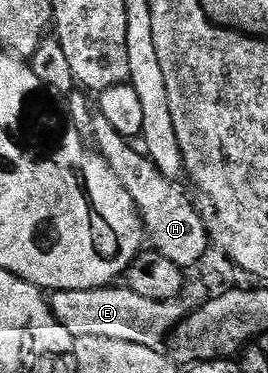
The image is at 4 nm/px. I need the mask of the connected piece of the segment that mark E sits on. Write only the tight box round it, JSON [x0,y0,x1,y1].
[49,284,188,347]

